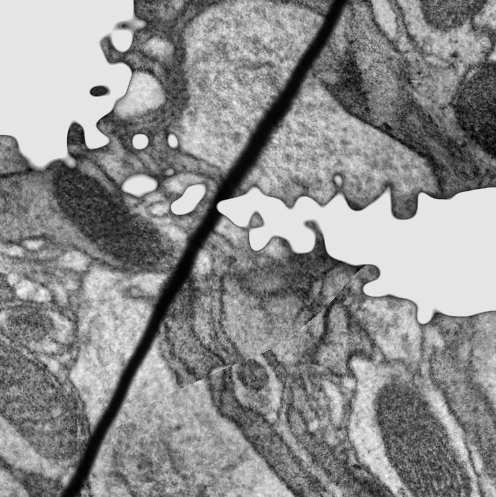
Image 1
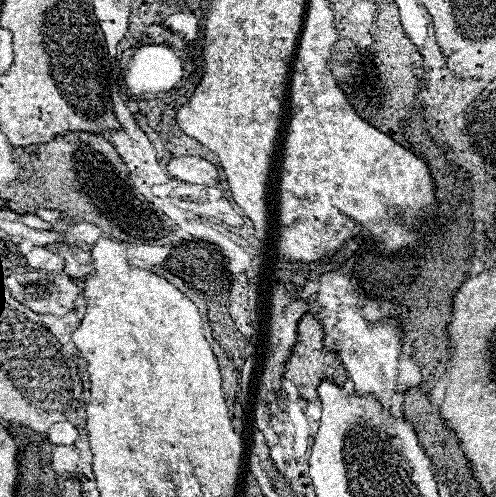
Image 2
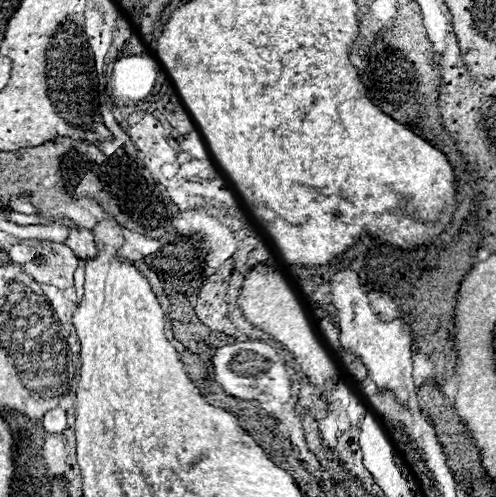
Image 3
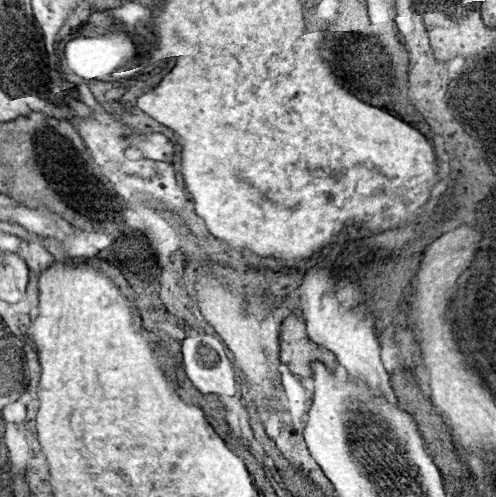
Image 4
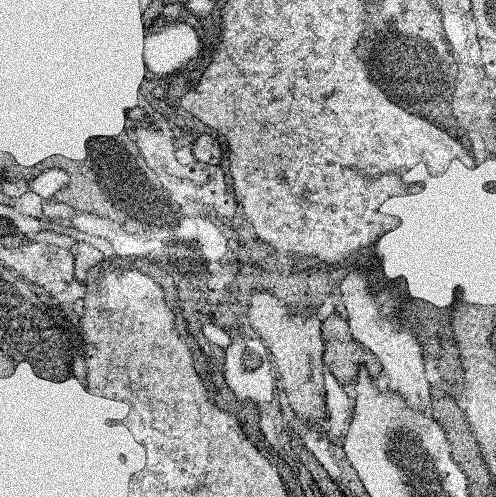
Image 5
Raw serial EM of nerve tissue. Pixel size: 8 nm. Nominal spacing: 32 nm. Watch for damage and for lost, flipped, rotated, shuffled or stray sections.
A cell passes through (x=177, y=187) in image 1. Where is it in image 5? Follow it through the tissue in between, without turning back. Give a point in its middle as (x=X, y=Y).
(x=207, y=150)

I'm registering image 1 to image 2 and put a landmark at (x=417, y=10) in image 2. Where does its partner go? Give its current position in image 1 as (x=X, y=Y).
(x=387, y=5)

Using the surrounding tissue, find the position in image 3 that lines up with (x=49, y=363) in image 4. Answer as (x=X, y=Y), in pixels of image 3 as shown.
(x=89, y=360)

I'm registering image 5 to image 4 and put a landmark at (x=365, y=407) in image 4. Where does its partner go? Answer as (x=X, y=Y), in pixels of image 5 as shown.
(x=403, y=415)

